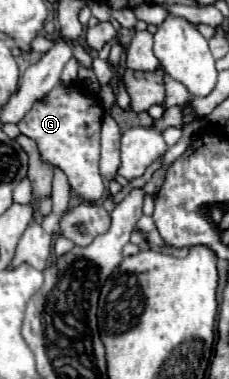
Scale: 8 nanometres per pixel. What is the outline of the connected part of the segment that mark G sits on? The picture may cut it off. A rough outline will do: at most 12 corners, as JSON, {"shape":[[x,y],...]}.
{"shape":[[55,86],[21,118],[79,198],[105,196],[101,106]]}

